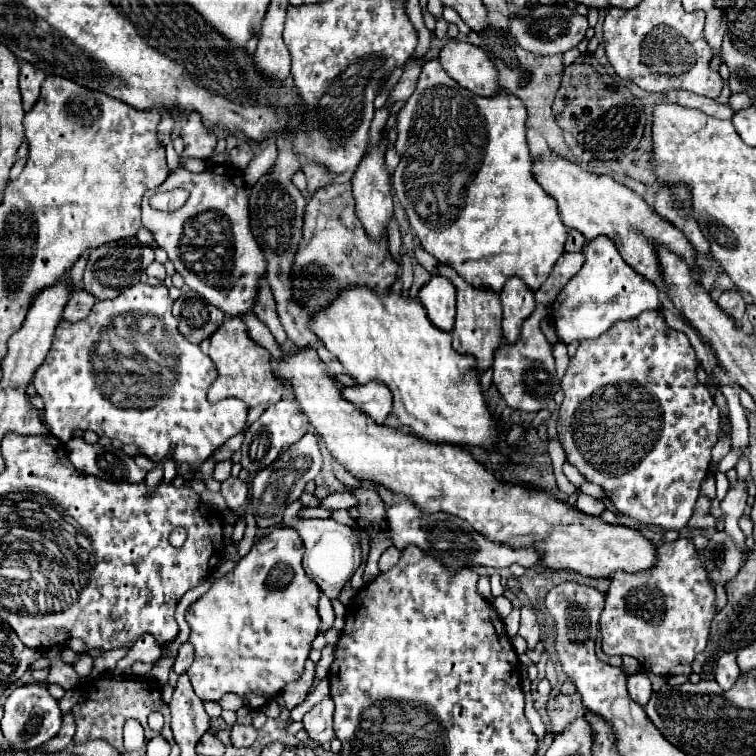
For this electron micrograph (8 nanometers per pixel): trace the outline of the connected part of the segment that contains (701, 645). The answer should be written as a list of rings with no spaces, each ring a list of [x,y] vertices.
[[[677,538],[673,542],[661,544],[655,548],[657,564],[641,572],[623,572],[617,570],[611,576],[611,586],[605,594],[605,608],[601,612],[601,636],[603,652],[607,656],[633,656],[639,664],[659,676],[691,674],[691,664],[699,652],[705,650],[711,618],[715,616],[715,590],[711,580],[701,566],[697,550],[691,538]]]

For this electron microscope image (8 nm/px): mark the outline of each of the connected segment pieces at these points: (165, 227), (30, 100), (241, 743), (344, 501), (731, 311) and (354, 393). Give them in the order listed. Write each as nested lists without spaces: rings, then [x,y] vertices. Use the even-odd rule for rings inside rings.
[[[219,164],[219,166],[209,166],[199,174],[187,172],[183,168],[173,170],[161,186],[145,192],[145,196],[143,196],[143,226],[153,234],[159,248],[163,248],[167,252],[169,260],[175,266],[175,272],[179,272],[185,278],[185,284],[191,290],[199,292],[207,302],[221,308],[229,316],[239,316],[239,314],[251,310],[255,294],[257,294],[259,278],[265,274],[265,256],[261,254],[261,248],[257,246],[257,242],[249,230],[247,192],[245,192],[243,176],[237,168],[233,168],[229,164],[227,166]],[[167,188],[187,190],[189,200],[179,210],[173,210],[173,212],[153,210],[149,206],[151,194],[155,194],[157,190],[167,190]]]
[[[29,62],[21,64],[21,78],[19,78],[19,88],[21,88],[21,96],[23,96],[23,110],[27,112],[39,98],[39,88],[45,80],[45,72],[35,68]]]
[[[235,724],[231,730],[231,743],[235,747],[249,747],[257,740],[257,730],[253,726]]]
[[[345,490],[345,492],[334,493],[323,499],[317,508],[324,508],[329,510],[334,509],[348,509],[355,506],[355,498]]]
[[[727,290],[727,292],[723,292],[723,294],[719,296],[717,304],[719,304],[721,310],[723,310],[725,314],[729,314],[729,316],[735,320],[735,324],[739,326],[743,314],[745,314],[745,298],[743,298],[743,294],[737,292],[737,290]]]
[[[381,382],[351,386],[351,388],[343,388],[343,398],[353,406],[357,406],[363,414],[371,416],[377,424],[383,424],[393,404],[393,396],[385,388],[387,386],[383,386]]]

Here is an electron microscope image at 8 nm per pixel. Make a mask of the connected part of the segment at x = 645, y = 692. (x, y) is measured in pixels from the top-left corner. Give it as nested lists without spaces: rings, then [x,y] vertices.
[[[633,674],[633,676],[629,676],[629,680],[627,680],[627,690],[629,690],[631,700],[635,700],[635,702],[641,704],[641,706],[645,706],[645,704],[649,702],[649,698],[651,698],[651,682],[649,682],[649,678],[643,676],[643,674]]]

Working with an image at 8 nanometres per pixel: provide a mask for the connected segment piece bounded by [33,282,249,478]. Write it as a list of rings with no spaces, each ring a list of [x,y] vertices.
[[[135,284],[129,286],[125,292],[121,292],[117,298],[113,300],[97,300],[95,306],[91,308],[89,316],[79,320],[79,322],[65,322],[61,320],[57,330],[55,330],[55,338],[51,344],[51,350],[45,358],[45,362],[39,366],[39,370],[35,372],[33,378],[33,386],[37,390],[37,394],[43,398],[45,408],[43,408],[43,418],[51,428],[51,434],[57,436],[61,442],[69,442],[69,438],[73,438],[73,432],[81,430],[93,430],[99,438],[107,436],[113,440],[121,440],[123,444],[135,444],[145,456],[149,456],[153,462],[163,464],[167,460],[167,456],[173,458],[175,466],[187,466],[185,476],[195,476],[201,468],[201,464],[205,460],[209,460],[213,456],[215,450],[219,450],[229,438],[233,438],[235,434],[239,434],[245,428],[245,420],[247,420],[247,404],[237,398],[226,398],[223,401],[211,403],[207,400],[207,390],[209,386],[217,380],[217,368],[213,364],[213,360],[201,352],[199,346],[191,344],[179,330],[177,330],[177,320],[171,314],[171,306],[173,300],[169,298],[169,292],[165,288],[165,284],[157,284],[157,286],[149,286],[149,284]]]

